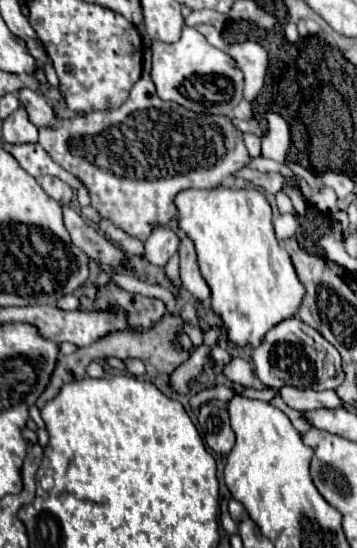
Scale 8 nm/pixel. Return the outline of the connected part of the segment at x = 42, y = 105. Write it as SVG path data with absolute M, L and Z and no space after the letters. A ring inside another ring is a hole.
M21 88L17 92L17 98L19 102L25 106L27 114L29 114L29 120L41 128L41 126L55 126L55 114L53 114L53 108L47 104L47 100L39 94L39 92L33 92L29 88Z

